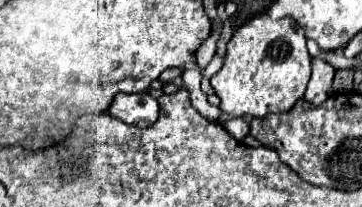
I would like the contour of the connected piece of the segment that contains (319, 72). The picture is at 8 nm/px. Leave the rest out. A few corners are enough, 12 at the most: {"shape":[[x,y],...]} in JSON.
{"shape":[[312,60],[304,100],[320,106],[332,94],[334,68]]}

